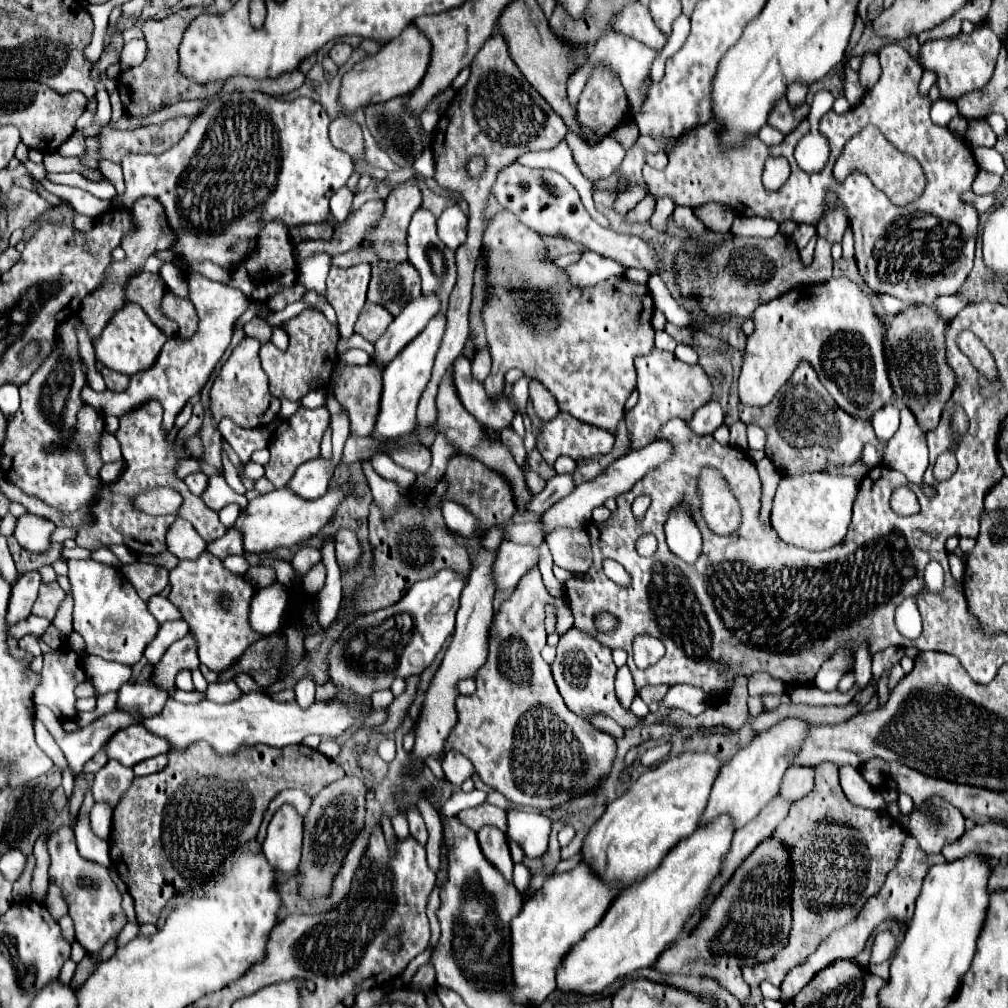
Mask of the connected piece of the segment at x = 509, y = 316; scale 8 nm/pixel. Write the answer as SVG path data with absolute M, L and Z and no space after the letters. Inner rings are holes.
M506 211L488 221L482 237L482 257L486 261L486 301L482 307L482 321L492 353L492 371L484 381L486 391L496 397L502 389L504 373L518 367L528 377L542 381L548 391L556 395L562 411L568 411L582 423L590 423L616 435L618 423L624 415L624 403L637 385L634 359L644 357L654 349L654 329L650 323L654 301L648 285L618 275L600 281L594 287L574 287L568 281L566 271L554 265L542 237L528 231L512 213Z

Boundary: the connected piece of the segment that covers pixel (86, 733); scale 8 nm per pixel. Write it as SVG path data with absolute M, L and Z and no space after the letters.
M38 705L36 709L38 709L36 719L40 719L46 725L46 729L52 733L52 737L64 751L72 771L76 773L82 773L84 763L92 759L102 749L106 739L110 739L118 729L140 723L140 719L128 719L128 715L120 715L120 711L112 711L96 719L92 725L68 733L62 727L62 719L58 719L52 711L48 711L48 707Z

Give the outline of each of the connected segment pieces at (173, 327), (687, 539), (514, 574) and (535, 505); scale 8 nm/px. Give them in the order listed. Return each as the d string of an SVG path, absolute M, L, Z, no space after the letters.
M140 273L136 279L130 279L128 289L126 289L126 301L138 303L144 309L144 313L150 317L150 321L160 331L164 331L164 335L168 339L172 339L178 335L178 325L172 319L164 317L160 311L160 299L162 299L164 289L166 289L166 285L160 275Z
M684 503L672 509L672 515L668 517L664 529L666 529L666 541L668 541L670 551L678 555L680 559L684 559L686 563L694 563L700 555L702 539Z
M504 543L492 565L492 581L496 591L510 591L518 585L524 573L538 565L540 551L534 545Z
M562 473L562 475L554 475L544 491L540 495L536 495L532 499L532 503L528 503L528 511L536 511L536 513L542 513L542 511L548 511L548 507L552 507L554 503L558 503L560 499L564 499L566 495L572 493L574 489L574 473Z

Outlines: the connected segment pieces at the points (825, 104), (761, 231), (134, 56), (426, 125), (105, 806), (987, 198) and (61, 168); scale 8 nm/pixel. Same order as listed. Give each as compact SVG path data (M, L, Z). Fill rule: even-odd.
M826 89L818 91L816 97L814 97L814 103L812 103L812 111L810 111L810 115L808 115L810 123L818 123L818 119L820 119L824 113L828 113L828 111L832 109L832 105L834 105L834 95L832 95L830 91L826 91Z
M738 215L730 229L734 235L746 235L746 237L774 237L778 233L778 223L770 218L759 216L748 217Z
M138 39L138 41L130 41L124 45L122 53L120 53L120 65L122 69L130 69L130 67L136 67L144 61L146 57L146 41Z
M424 111L420 115L421 125L428 133L432 133L432 131L434 131L439 119L440 115L437 111L434 112Z
M108 801L94 803L94 807L90 811L90 823L92 823L92 831L98 837L108 837L108 833L110 833L110 819L112 819L110 803Z
M974 195L972 201L974 201L978 213L986 213L990 207L994 207L996 197L994 197L994 195Z
M57 151L54 153L45 153L43 164L47 172L50 173L68 173L78 172L84 177L88 177L88 169L82 165L77 157L63 157Z

